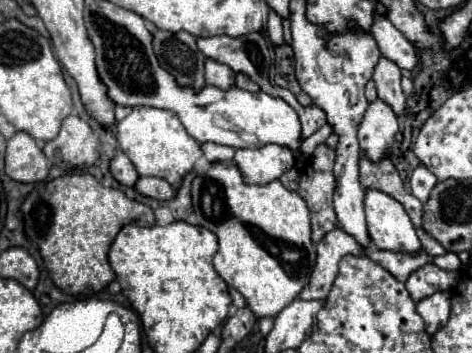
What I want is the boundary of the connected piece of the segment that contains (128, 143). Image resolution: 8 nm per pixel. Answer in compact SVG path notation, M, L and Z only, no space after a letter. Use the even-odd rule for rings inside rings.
M137 107L115 125L115 133L121 151L133 161L139 175L161 177L171 185L181 181L201 157L201 145L185 131L179 117L167 109Z

